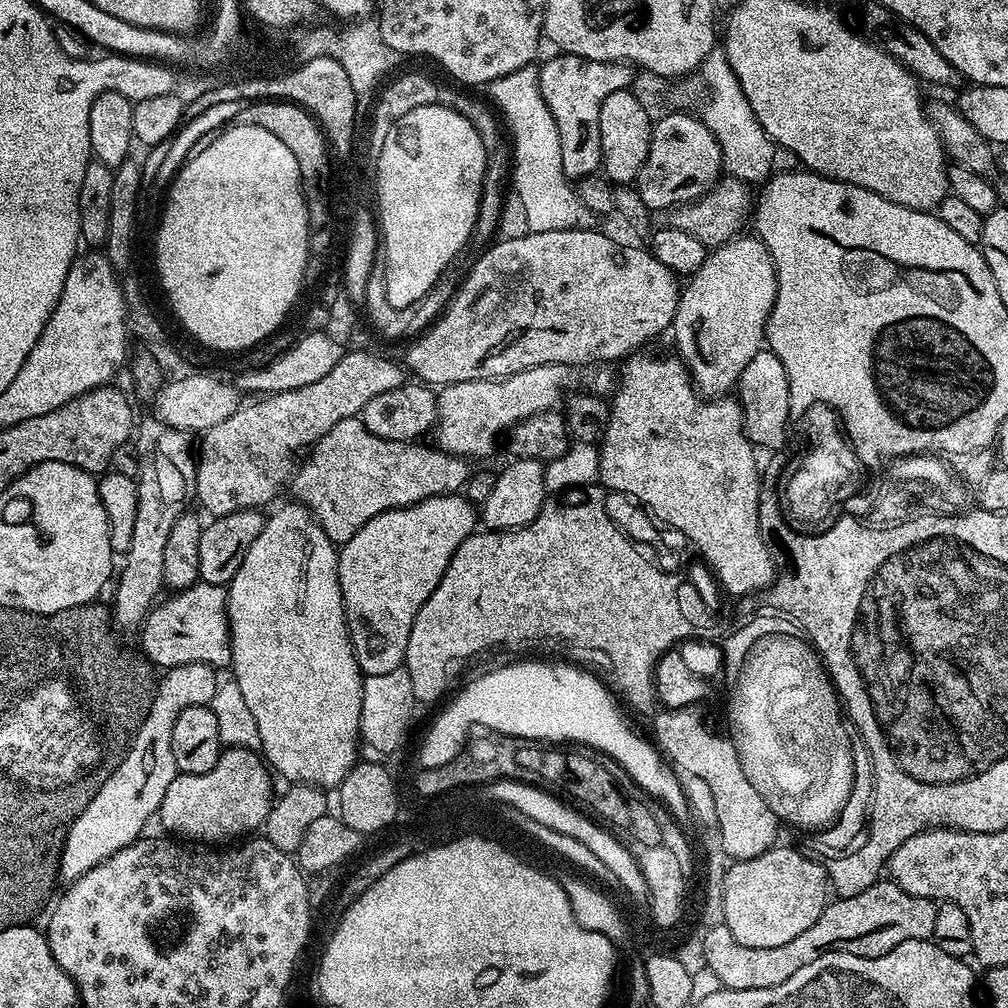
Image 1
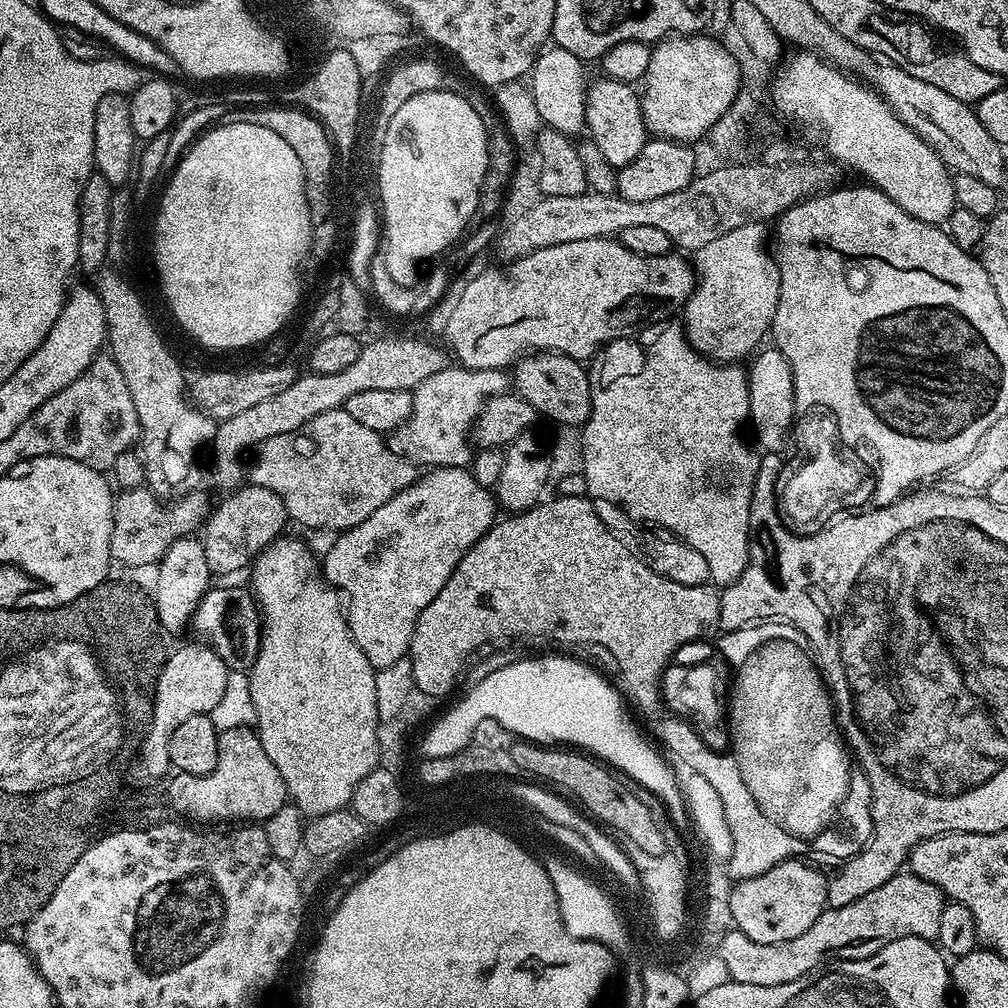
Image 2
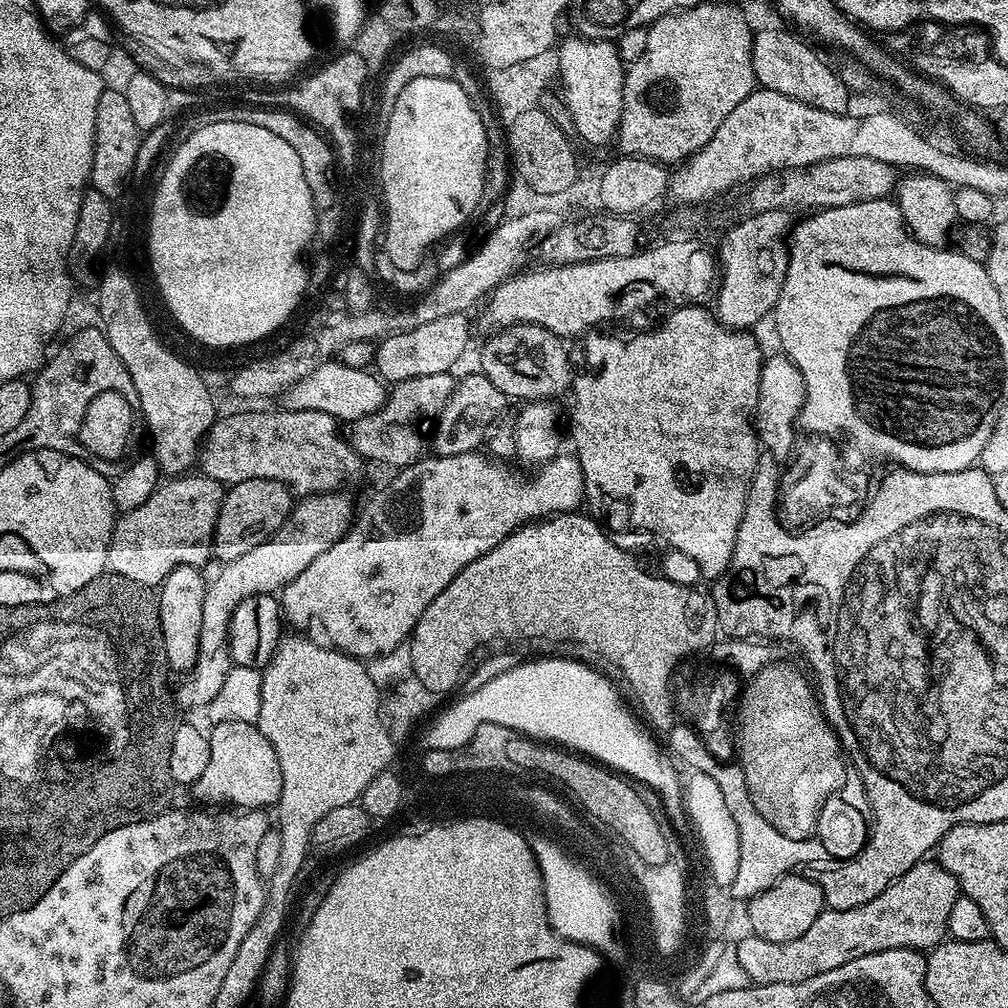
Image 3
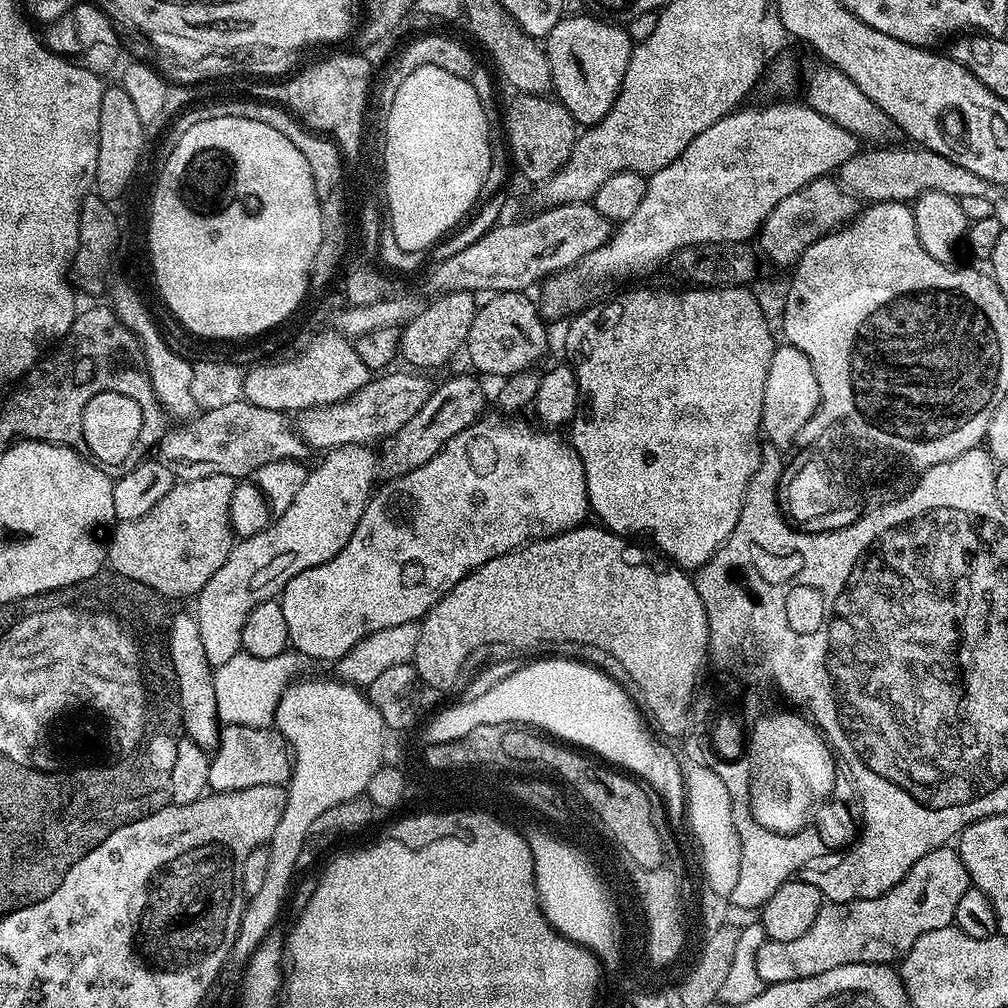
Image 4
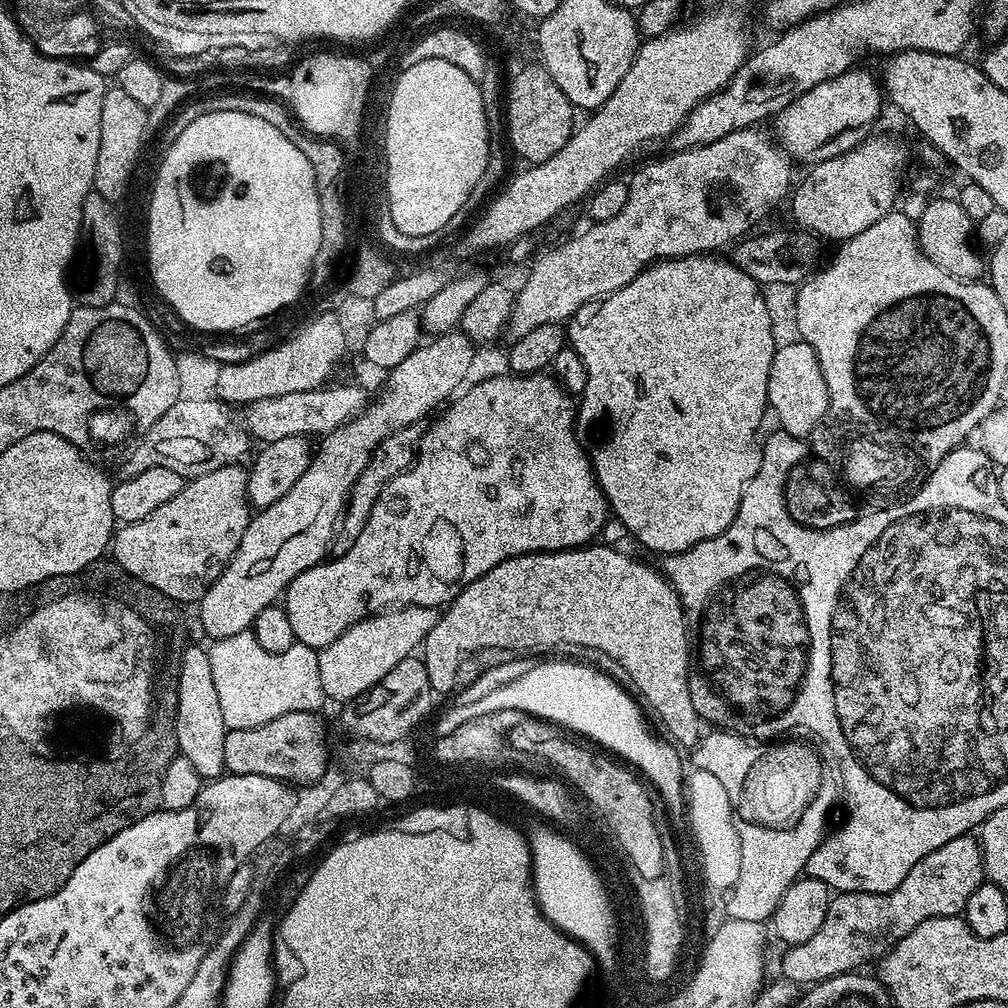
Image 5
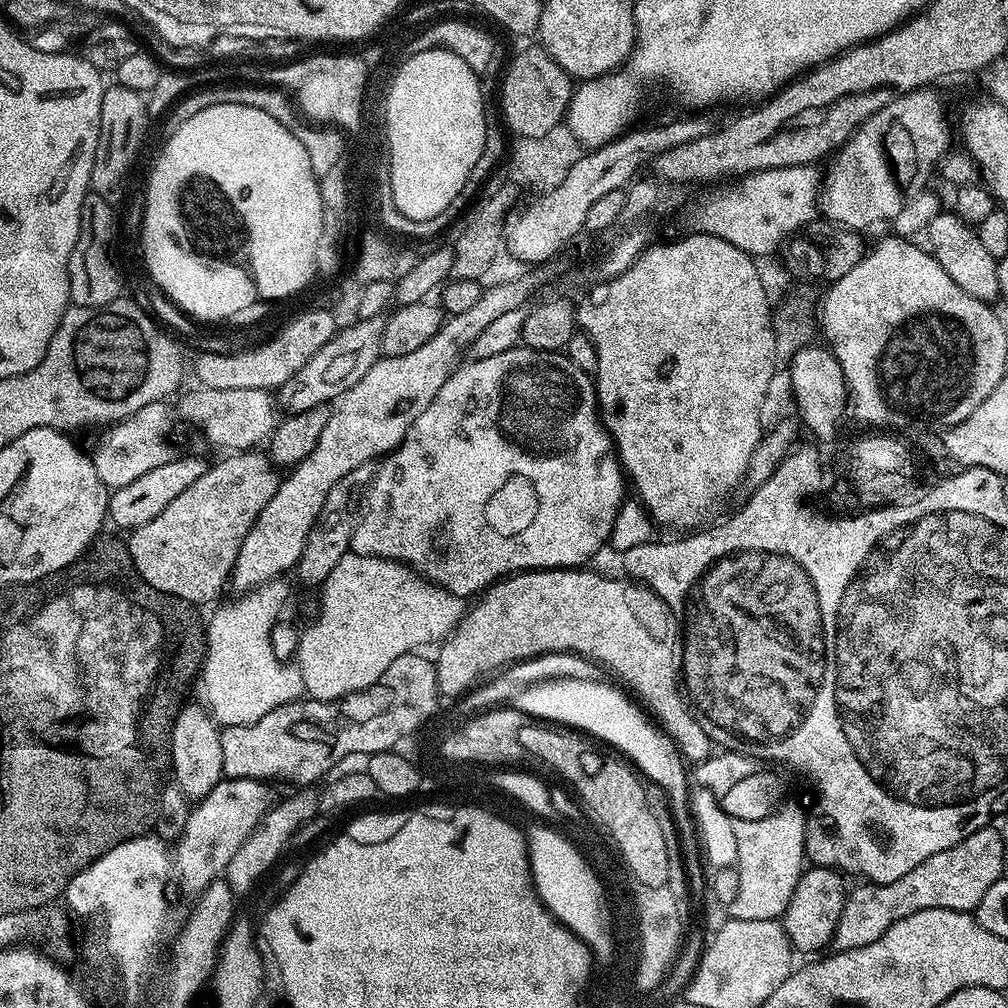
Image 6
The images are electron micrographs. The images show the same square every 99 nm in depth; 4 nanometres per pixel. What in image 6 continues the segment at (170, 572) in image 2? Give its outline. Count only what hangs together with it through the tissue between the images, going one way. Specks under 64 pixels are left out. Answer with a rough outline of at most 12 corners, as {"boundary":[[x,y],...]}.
{"boundary":[[203,703],[172,724],[170,772],[199,802],[225,779],[221,729]]}

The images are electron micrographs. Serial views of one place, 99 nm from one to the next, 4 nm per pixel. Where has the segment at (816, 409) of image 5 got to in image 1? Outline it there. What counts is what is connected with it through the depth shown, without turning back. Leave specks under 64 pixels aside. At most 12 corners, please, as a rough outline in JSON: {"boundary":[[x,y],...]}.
{"boundary":[[770,350],[742,370],[738,399],[757,449],[789,443],[790,382]]}

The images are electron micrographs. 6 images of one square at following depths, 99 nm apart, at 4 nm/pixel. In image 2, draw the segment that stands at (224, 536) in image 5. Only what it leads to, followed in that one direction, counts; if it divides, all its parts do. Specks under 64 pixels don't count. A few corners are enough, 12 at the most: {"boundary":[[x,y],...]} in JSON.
{"boundary":[[147,486],[112,502],[112,560],[155,565],[210,512],[188,490]]}

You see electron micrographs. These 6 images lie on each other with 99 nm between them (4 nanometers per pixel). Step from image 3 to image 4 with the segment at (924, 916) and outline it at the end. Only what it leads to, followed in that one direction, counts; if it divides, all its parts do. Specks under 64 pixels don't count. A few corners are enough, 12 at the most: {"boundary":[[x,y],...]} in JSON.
{"boundary":[[955,847],[886,894],[825,903],[794,942],[768,940],[770,985],[892,964],[955,921],[969,886]]}

